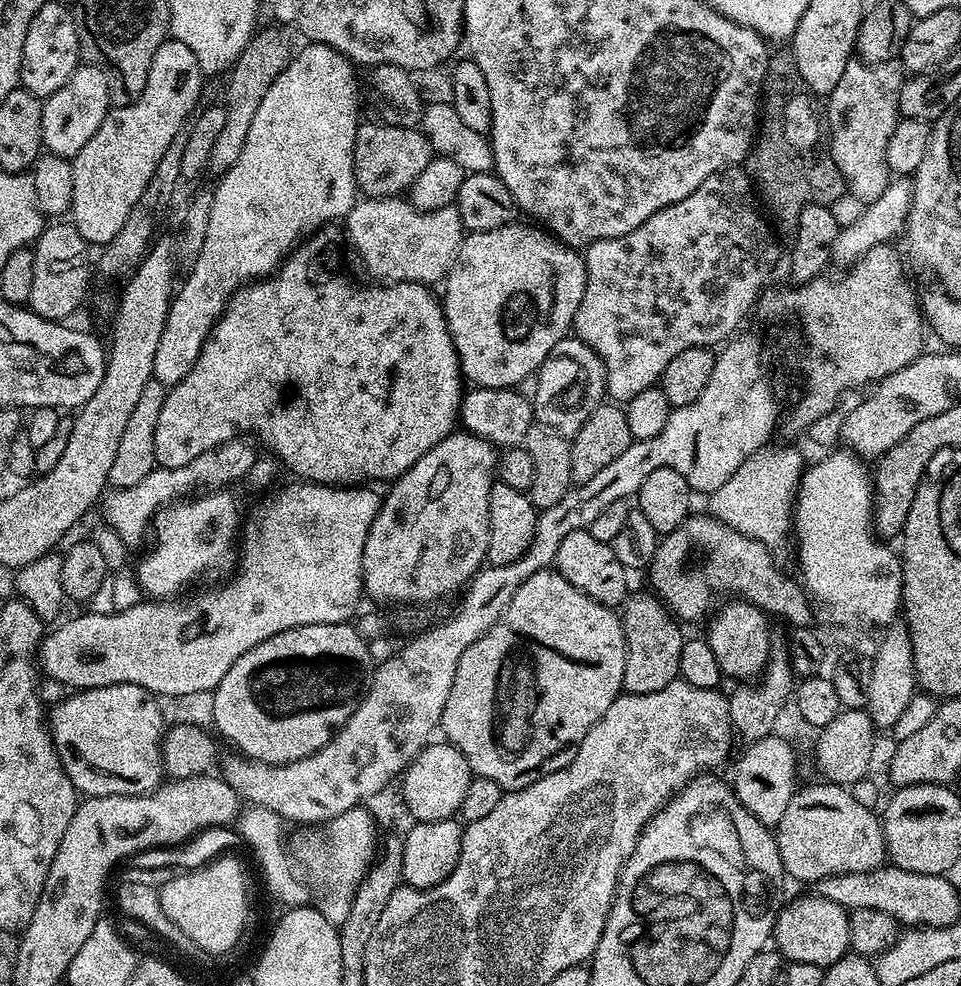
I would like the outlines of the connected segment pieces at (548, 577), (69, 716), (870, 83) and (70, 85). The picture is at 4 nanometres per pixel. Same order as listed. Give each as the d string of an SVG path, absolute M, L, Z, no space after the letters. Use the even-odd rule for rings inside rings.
M555 570L530 574L530 578L526 578L526 582L518 586L510 606L506 606L498 622L494 622L494 626L490 626L490 630L486 630L486 634L482 634L482 638L475 640L466 650L466 654L462 654L458 670L454 674L454 686L450 686L450 698L446 698L446 710L442 710L440 715L439 727L442 732L444 728L443 739L462 753L473 776L490 778L490 782L498 782L500 788L515 790L538 782L538 778L546 774L562 770L572 761L572 752L569 749L579 744L582 738L586 738L588 731L602 718L602 714L606 714L606 710L610 710L610 706L622 692L626 642L621 617L617 613L615 616L612 612L615 611L609 605L600 604L594 598L570 586L570 582L566 582L566 578L562 578L562 574Z
M111 684L110 686L102 686L101 688L86 688L83 690L73 691L71 694L61 699L50 712L50 731L52 733L52 745L56 747L56 752L60 755L62 766L66 770L66 774L70 778L70 782L75 786L77 793L89 796L137 796L138 794L146 794L153 792L155 788L160 787L166 776L164 766L164 734L166 731L166 723L164 724L164 712L160 709L161 701L157 699L153 693L147 691L138 684Z
M853 58L842 70L842 76L838 78L838 86L834 86L834 90L826 97L826 103L828 103L826 132L827 135L828 132L832 135L830 160L834 168L841 172L847 191L857 201L858 199L860 202L877 200L882 190L888 185L890 173L886 162L886 142L890 142L890 134L894 134L894 126L898 119L900 88L903 87L905 81L904 65L896 60L887 60L881 64L866 64L859 58Z
M81 66L74 70L74 74L53 96L43 101L42 134L44 148L53 152L55 156L71 158L90 142L90 138L102 126L108 109L109 78L101 68L95 66Z

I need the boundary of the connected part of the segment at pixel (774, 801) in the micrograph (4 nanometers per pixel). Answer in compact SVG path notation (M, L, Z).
M769 734L760 740L753 740L740 756L736 773L730 779L730 787L738 802L758 818L758 822L774 826L786 814L792 795L798 791L796 784L796 758L790 745L777 734Z

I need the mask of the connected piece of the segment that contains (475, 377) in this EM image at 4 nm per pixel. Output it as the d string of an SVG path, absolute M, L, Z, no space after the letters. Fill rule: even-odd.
M520 223L504 224L500 228L486 230L485 232L468 232L464 241L460 243L459 250L456 251L452 268L442 281L444 317L448 323L454 350L460 359L463 379L468 382L473 380L471 383L478 388L512 388L513 386L520 386L518 384L522 383L528 375L529 379L539 369L540 363L552 353L558 341L569 335L576 319L576 311L582 302L582 294L586 286L586 274L584 273L584 261L581 253L575 248L568 247L567 244L561 244L555 236L549 234L543 227L533 226L531 223L528 223L529 225Z

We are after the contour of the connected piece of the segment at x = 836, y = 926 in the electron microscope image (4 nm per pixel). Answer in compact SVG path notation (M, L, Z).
M815 894L800 896L789 904L787 901L776 914L775 951L779 952L785 961L794 964L810 962L819 968L827 968L828 965L841 960L843 956L849 955L848 913L849 909L838 906L838 902L830 902L826 897Z

